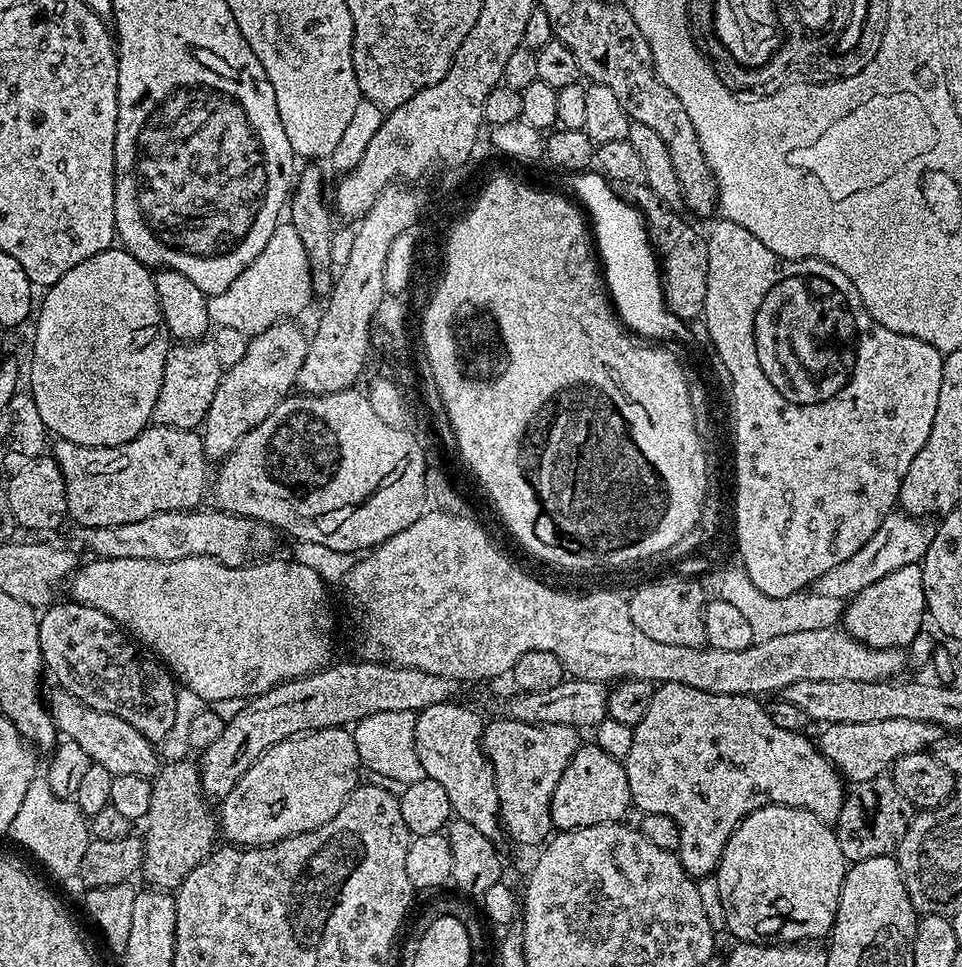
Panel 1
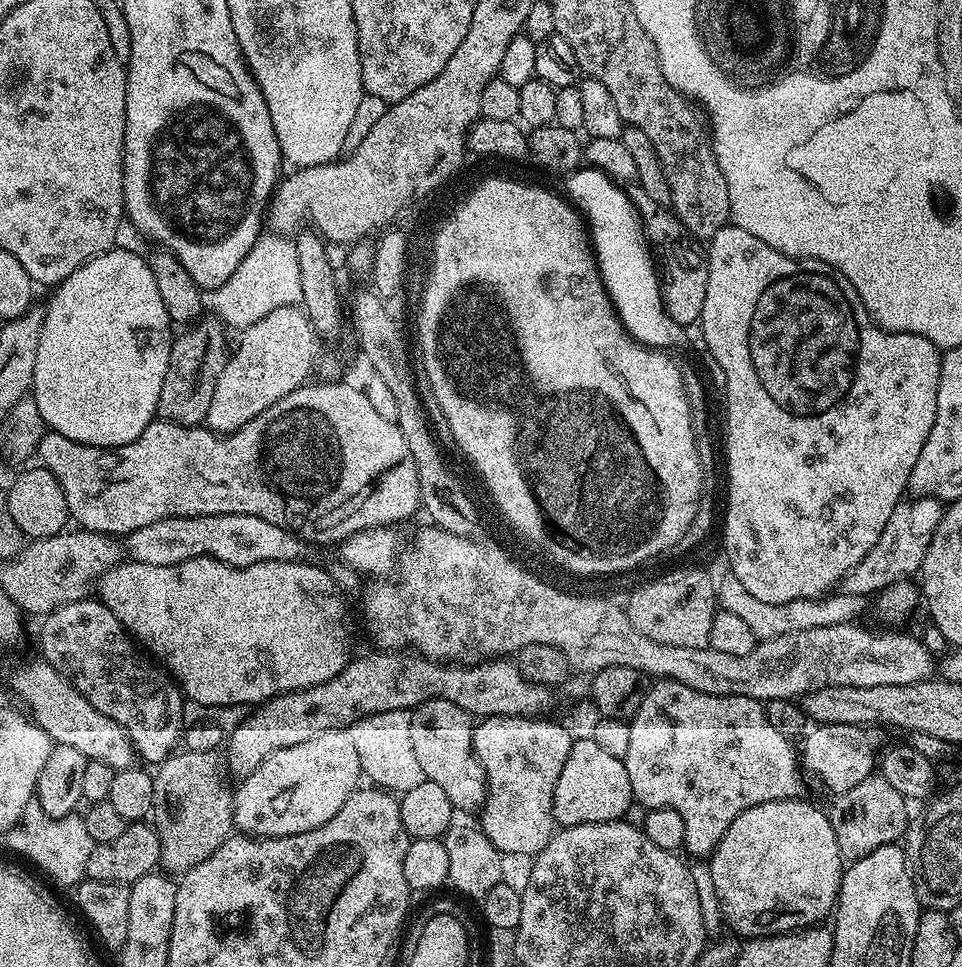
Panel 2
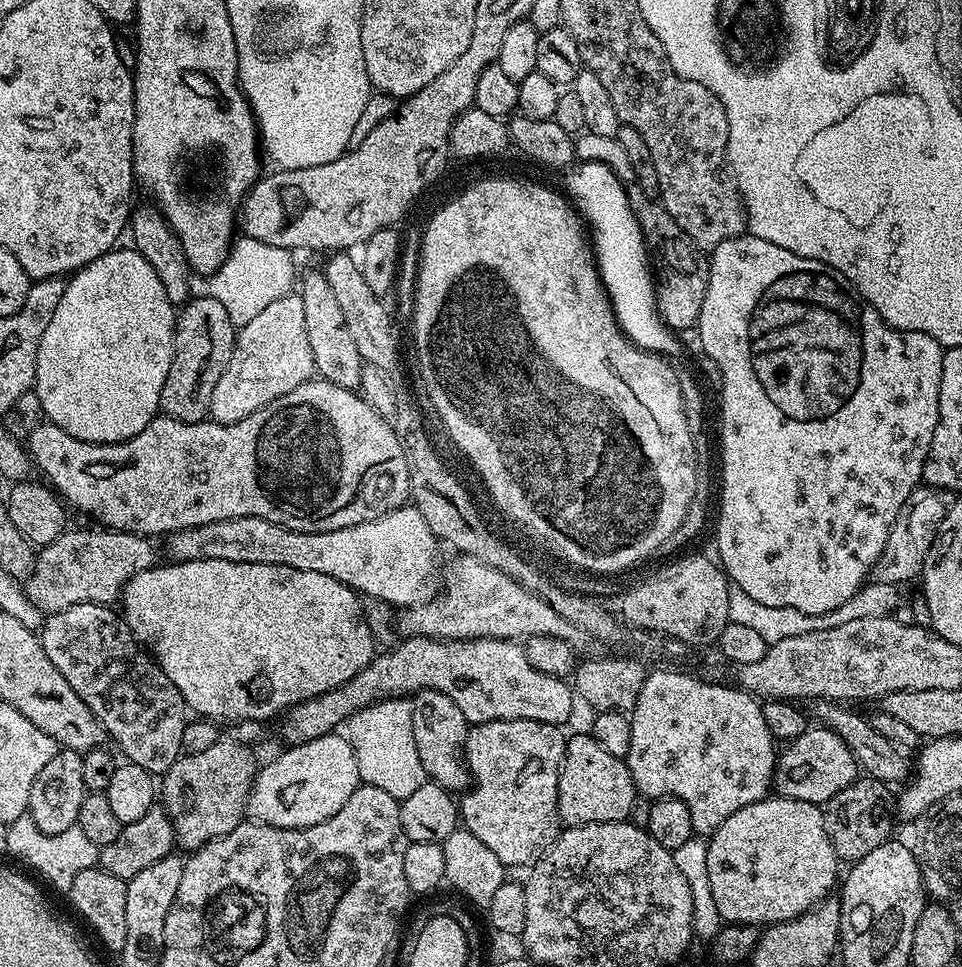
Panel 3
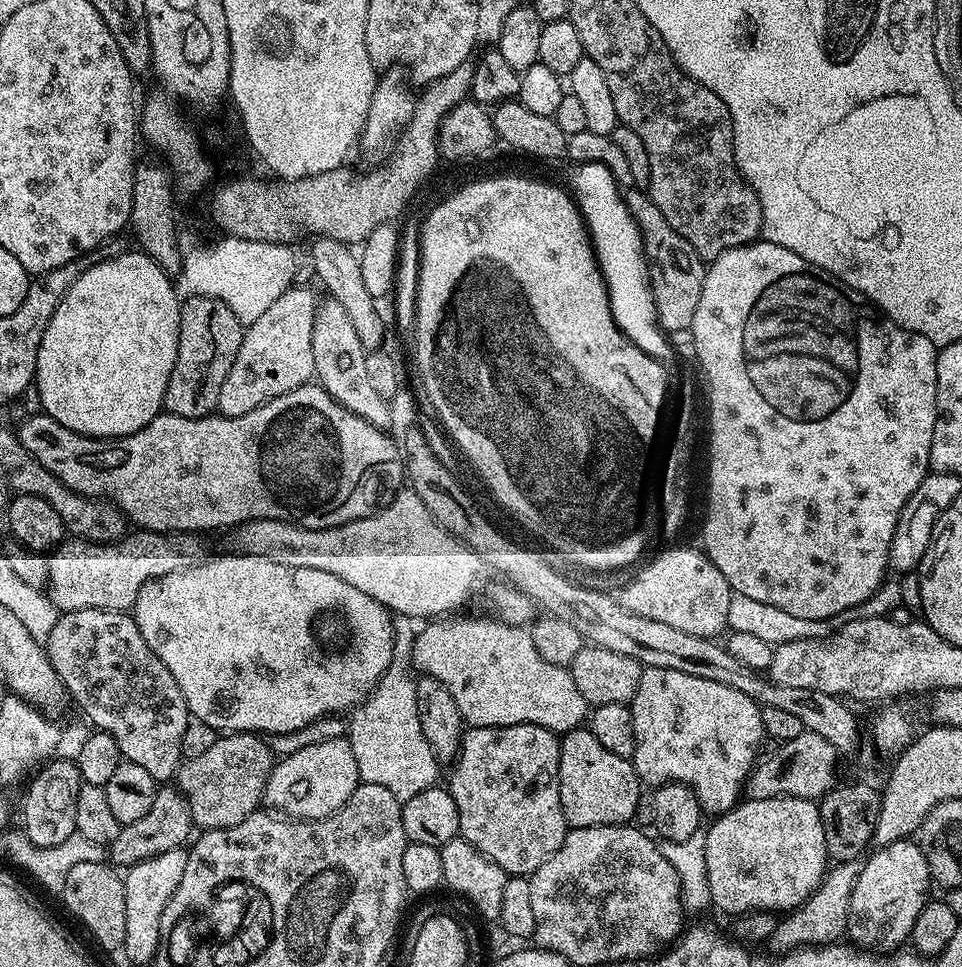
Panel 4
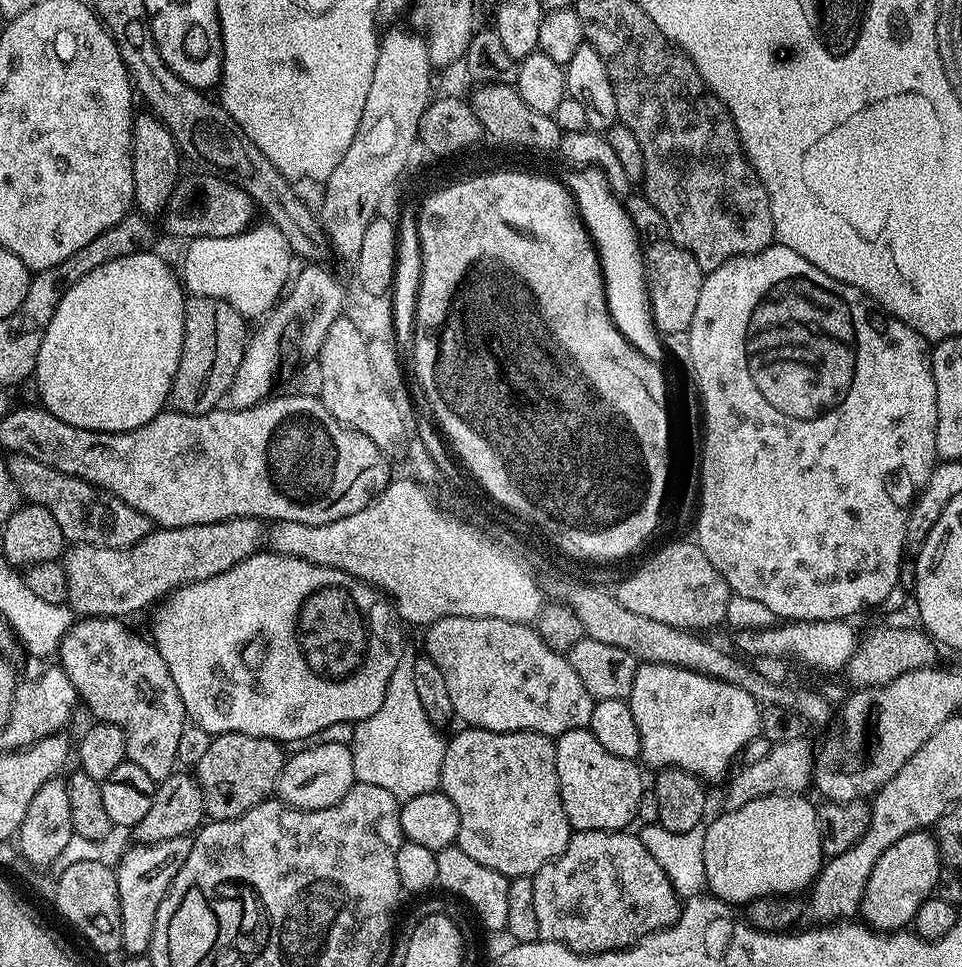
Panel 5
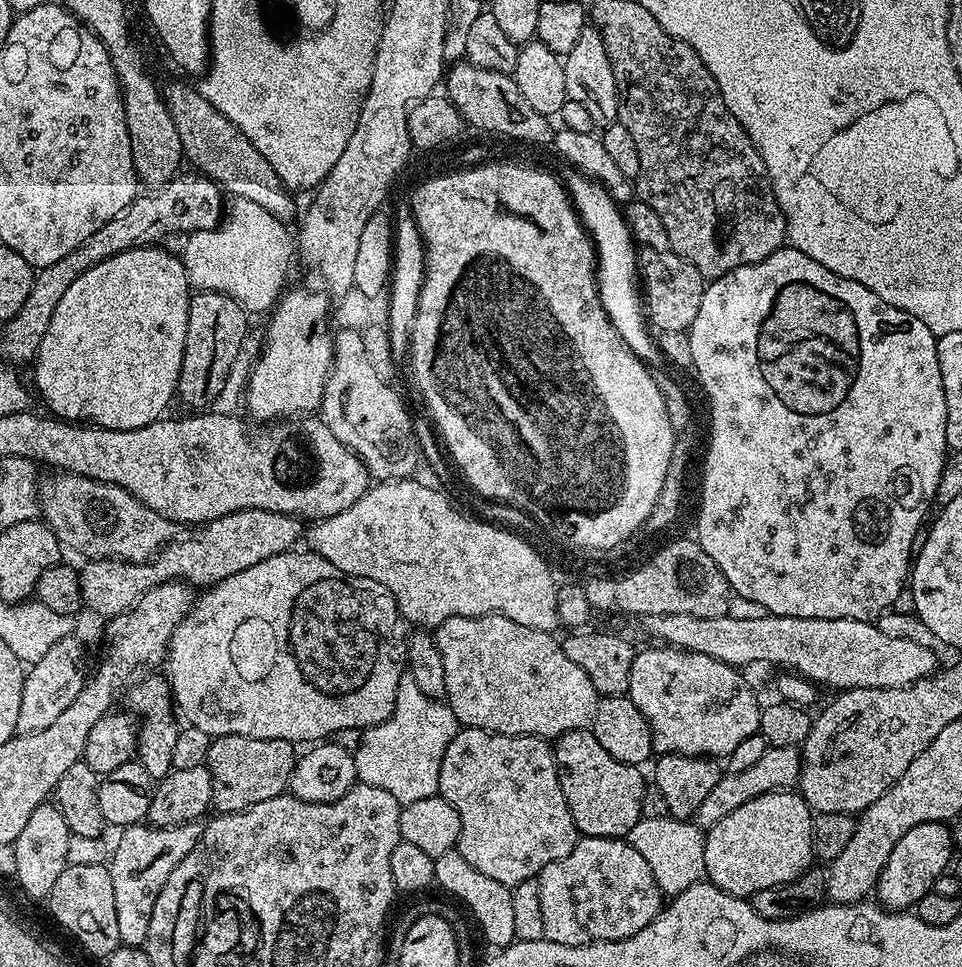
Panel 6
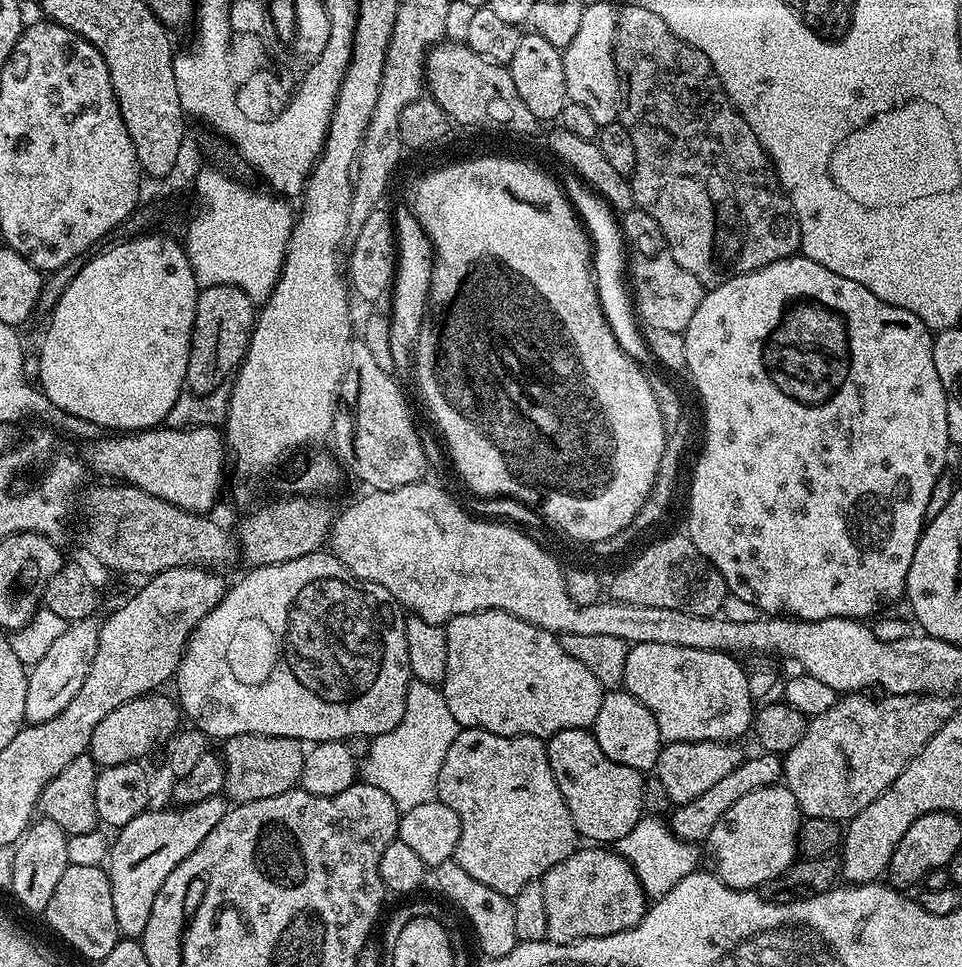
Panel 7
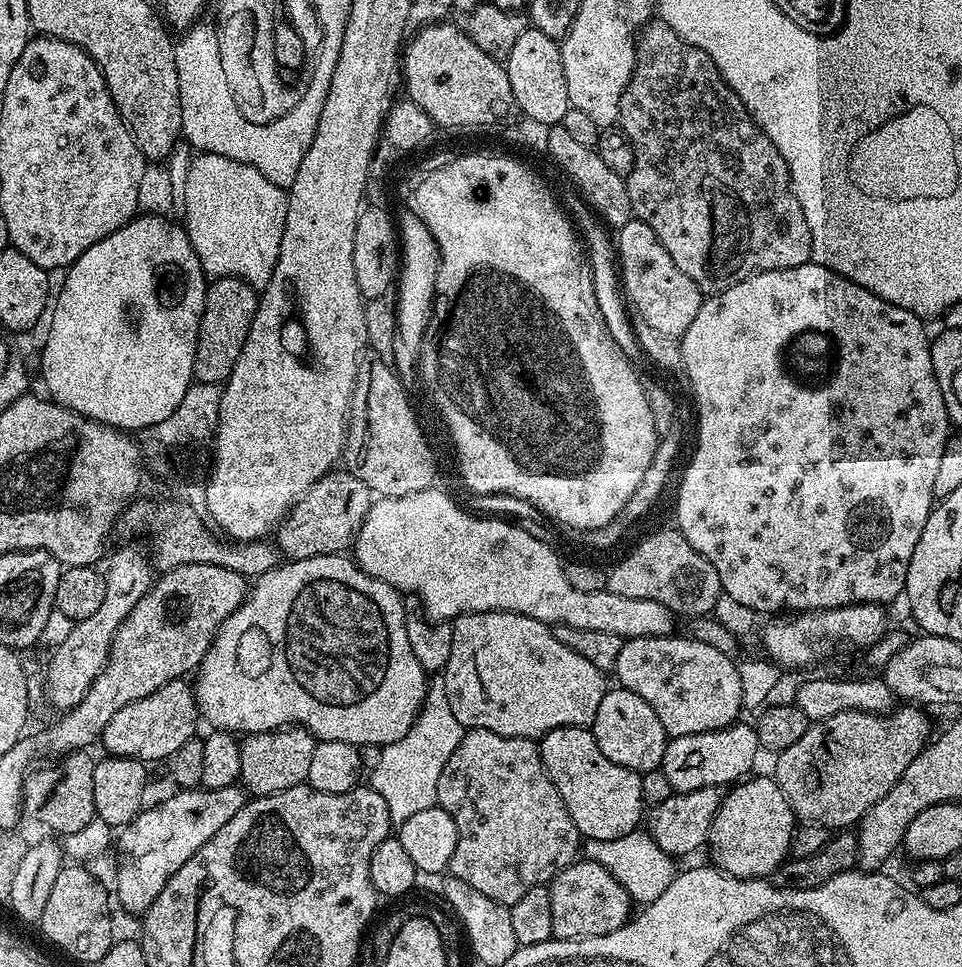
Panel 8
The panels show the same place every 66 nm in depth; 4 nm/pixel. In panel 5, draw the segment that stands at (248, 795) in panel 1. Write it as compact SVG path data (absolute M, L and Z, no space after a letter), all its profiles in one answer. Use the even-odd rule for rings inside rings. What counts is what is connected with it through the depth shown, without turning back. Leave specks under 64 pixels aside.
M314 745L301 752L291 753L284 761L278 785L279 799L292 808L322 810L342 802L356 783L352 749L346 745Z

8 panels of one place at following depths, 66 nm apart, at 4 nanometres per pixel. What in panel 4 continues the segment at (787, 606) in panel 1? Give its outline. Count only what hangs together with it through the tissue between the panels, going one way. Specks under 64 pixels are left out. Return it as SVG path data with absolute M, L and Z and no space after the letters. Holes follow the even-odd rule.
M733 595L730 598L729 617L727 618L728 628L733 632L742 634L755 634L757 638L762 638L762 642L770 645L785 644L795 640L825 639L833 632L852 620L862 617L878 617L889 615L898 605L894 600L880 600L873 598L859 605L857 608L846 610L842 615L832 616L828 620L812 620L797 618L794 614L789 614L787 610L778 610L778 606L766 606L766 602L757 602L754 598Z

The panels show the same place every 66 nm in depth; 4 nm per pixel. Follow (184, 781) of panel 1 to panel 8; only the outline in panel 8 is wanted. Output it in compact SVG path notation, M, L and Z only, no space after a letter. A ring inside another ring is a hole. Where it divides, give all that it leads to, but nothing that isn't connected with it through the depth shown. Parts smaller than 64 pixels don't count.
M289 727L275 732L253 732L240 740L242 766L239 783L245 793L253 797L278 794L290 790L290 786L305 783L310 774L310 762L314 758L317 739L307 728Z

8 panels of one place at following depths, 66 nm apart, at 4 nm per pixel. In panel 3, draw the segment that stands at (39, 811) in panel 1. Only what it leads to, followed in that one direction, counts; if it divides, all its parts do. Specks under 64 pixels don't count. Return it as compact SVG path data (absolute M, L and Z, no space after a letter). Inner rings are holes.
M23 816L7 825L6 848L16 858L34 868L48 880L60 894L66 894L73 885L74 878L82 870L95 867L99 863L99 845L90 841L80 825L74 825L57 835L46 835L29 816Z

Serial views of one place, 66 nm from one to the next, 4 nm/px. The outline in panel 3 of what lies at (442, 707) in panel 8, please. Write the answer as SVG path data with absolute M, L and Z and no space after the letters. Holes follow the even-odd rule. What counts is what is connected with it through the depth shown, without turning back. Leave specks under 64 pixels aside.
M411 699L380 700L369 708L358 710L346 722L346 735L354 750L354 762L358 762L358 774L363 783L378 786L378 790L386 790L386 794L401 801L410 798L410 794L414 794L414 790L418 790L418 786L422 786L428 780L426 770L422 766L422 758L418 758L418 746L414 746Z

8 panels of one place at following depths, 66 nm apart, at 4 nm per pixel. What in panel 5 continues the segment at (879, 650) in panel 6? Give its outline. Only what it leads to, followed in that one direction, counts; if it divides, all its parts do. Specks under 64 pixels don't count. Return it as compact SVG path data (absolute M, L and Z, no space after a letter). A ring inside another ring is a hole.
M797 620L780 622L770 628L749 628L735 633L736 644L745 657L778 656L785 661L797 660L820 672L843 673L858 649L858 636L851 623L843 620Z

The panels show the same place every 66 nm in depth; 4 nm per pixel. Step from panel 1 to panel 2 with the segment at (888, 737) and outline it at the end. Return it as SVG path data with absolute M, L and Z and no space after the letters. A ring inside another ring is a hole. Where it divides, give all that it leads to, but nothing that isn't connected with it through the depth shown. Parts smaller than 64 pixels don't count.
M816 724L809 727L799 741L799 763L809 777L812 775L831 794L849 792L858 786L858 782L873 775L885 747L880 732L883 731L879 727L862 724Z

